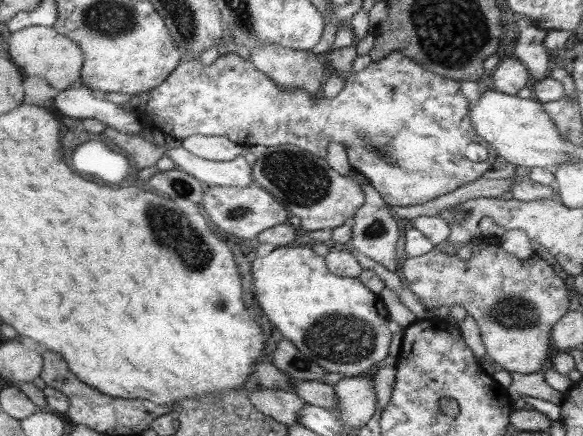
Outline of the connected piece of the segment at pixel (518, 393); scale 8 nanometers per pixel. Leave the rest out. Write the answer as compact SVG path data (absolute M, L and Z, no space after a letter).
M511 372L511 378L512 382L506 390L511 402L520 400L524 396L533 396L533 398L548 400L557 406L563 404L564 393L553 390L547 384L542 372L532 372L529 374Z

